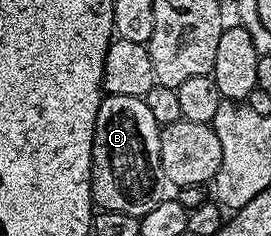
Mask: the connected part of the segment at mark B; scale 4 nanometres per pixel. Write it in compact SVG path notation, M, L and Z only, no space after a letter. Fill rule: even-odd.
M114 95L102 98L93 134L93 201L100 210L131 213L140 217L151 213L151 209L166 198L167 180L159 161L160 136L161 128L157 126L155 117L151 117L151 109L147 109L144 98Z

